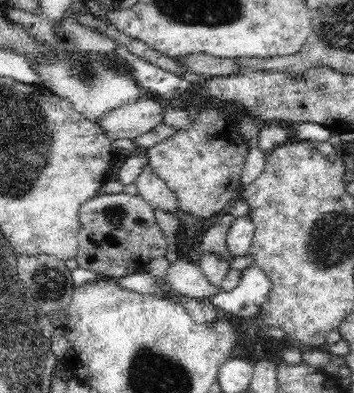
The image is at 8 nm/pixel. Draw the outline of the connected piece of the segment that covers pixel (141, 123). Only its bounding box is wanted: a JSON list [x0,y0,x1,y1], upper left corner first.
[97,99,169,139]

